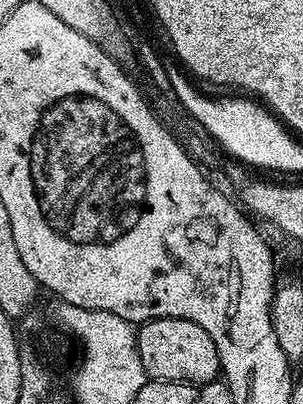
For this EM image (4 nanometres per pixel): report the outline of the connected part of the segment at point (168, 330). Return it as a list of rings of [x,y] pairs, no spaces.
[[[173,317],[145,321],[136,329],[136,342],[142,367],[151,380],[189,381],[199,387],[221,376],[218,347],[214,347],[214,339],[210,339],[198,323]]]

